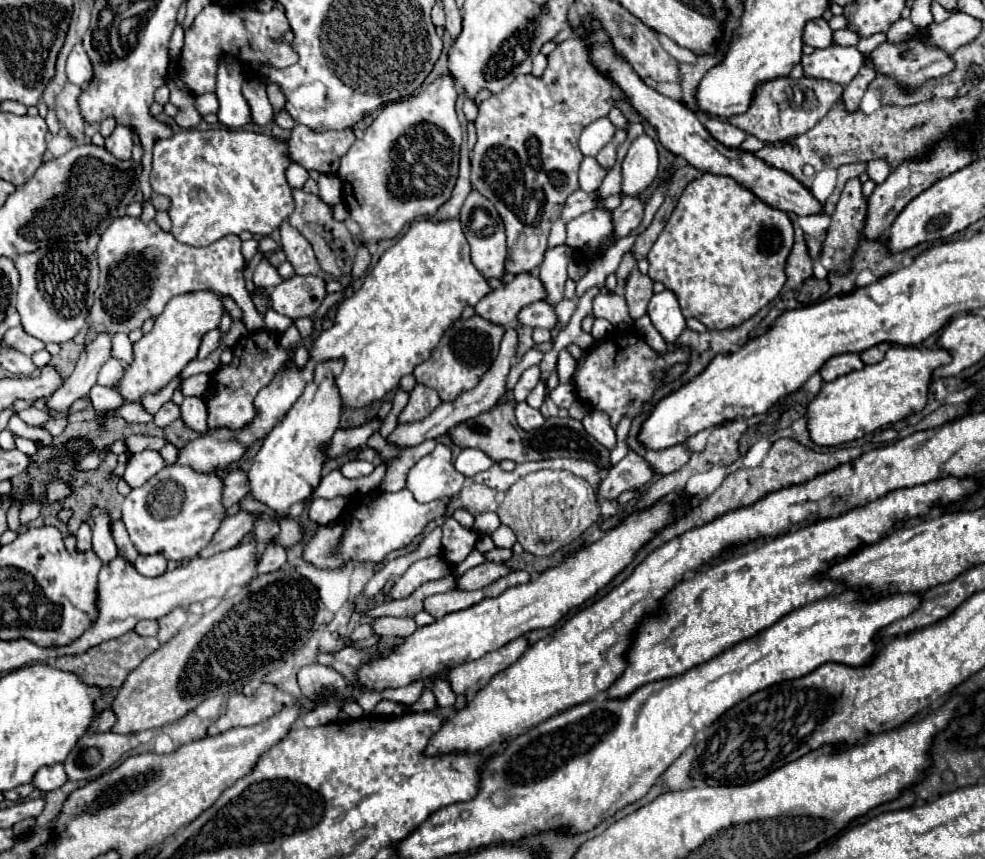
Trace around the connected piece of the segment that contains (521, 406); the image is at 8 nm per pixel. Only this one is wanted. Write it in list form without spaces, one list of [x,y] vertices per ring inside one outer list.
[[[517,403],[517,407],[515,407],[515,417],[517,417],[519,427],[525,429],[525,431],[539,429],[539,427],[545,423],[545,419],[543,419],[543,415],[539,413],[539,409],[529,407],[527,403]]]

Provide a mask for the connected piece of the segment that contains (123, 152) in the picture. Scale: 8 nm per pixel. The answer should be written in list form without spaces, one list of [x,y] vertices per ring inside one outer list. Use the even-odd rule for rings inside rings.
[[[117,123],[115,131],[107,137],[105,141],[107,151],[111,151],[119,159],[131,159],[131,149],[133,149],[133,129],[129,125]]]

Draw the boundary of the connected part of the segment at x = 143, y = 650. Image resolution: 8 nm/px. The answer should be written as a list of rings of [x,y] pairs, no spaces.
[[[129,631],[129,633],[125,633],[125,635],[117,637],[117,639],[103,641],[101,645],[95,645],[93,649],[81,653],[81,655],[57,657],[57,659],[55,659],[55,667],[61,669],[61,671],[73,671],[73,673],[77,673],[85,683],[91,683],[91,685],[99,685],[99,687],[109,689],[109,691],[101,697],[101,701],[97,703],[97,711],[101,711],[103,707],[107,707],[107,705],[115,699],[115,695],[117,695],[119,687],[125,683],[127,675],[129,675],[145,657],[149,657],[149,655],[151,655],[153,651],[157,651],[159,647],[161,647],[161,645],[159,645],[157,637],[141,637],[141,635],[137,635],[135,631]]]

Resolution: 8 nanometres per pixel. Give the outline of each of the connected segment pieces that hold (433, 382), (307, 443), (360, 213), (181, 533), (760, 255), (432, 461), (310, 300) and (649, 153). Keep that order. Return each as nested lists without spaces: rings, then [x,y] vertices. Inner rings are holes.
[[[473,315],[471,319],[457,319],[445,331],[439,347],[433,349],[429,361],[417,365],[417,369],[413,371],[417,383],[435,389],[443,401],[455,401],[463,391],[473,389],[473,385],[477,385],[477,381],[481,381],[481,377],[487,373],[493,357],[497,357],[503,331],[505,327],[493,325],[477,315]]]
[[[321,361],[313,373],[313,381],[305,387],[301,397],[291,405],[289,413],[265,437],[259,453],[249,469],[251,497],[263,505],[285,515],[291,503],[307,499],[319,485],[321,469],[327,461],[325,445],[339,429],[341,419],[341,393],[335,379],[341,375],[345,361]]]
[[[441,75],[415,97],[385,105],[379,117],[367,127],[363,139],[357,139],[341,159],[339,179],[343,183],[343,201],[349,207],[351,219],[361,225],[363,243],[369,245],[395,237],[403,229],[403,225],[411,223],[415,217],[433,215],[439,205],[449,199],[451,189],[457,181],[461,145],[461,127],[455,115],[455,101],[455,79],[451,75]]]
[[[189,465],[163,467],[145,485],[131,489],[123,501],[123,523],[135,549],[141,555],[159,553],[177,563],[199,557],[227,517],[227,509],[221,505],[223,489],[225,483],[217,473],[197,473]]]
[[[705,173],[705,177],[695,179],[685,187],[673,215],[653,243],[647,255],[647,275],[675,291],[685,317],[699,319],[707,329],[727,329],[753,317],[761,307],[779,295],[785,285],[785,259],[791,247],[793,225],[785,211],[763,203],[731,177]]]
[[[439,443],[433,453],[419,459],[407,473],[407,489],[419,503],[451,499],[463,487],[465,477],[453,467],[451,449]]]
[[[293,275],[271,289],[271,309],[289,317],[311,317],[325,299],[325,281],[315,275]]]
[[[641,133],[629,147],[627,157],[623,161],[623,195],[641,195],[657,175],[657,147],[653,139]]]

